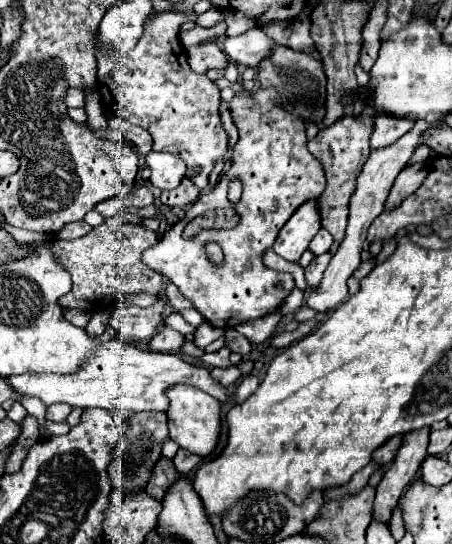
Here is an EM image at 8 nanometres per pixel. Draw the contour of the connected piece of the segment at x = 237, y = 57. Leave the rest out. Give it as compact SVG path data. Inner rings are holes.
M259 27L249 29L237 37L225 37L223 41L223 51L227 57L233 63L245 67L257 67L257 63L269 55L269 49L271 39Z

